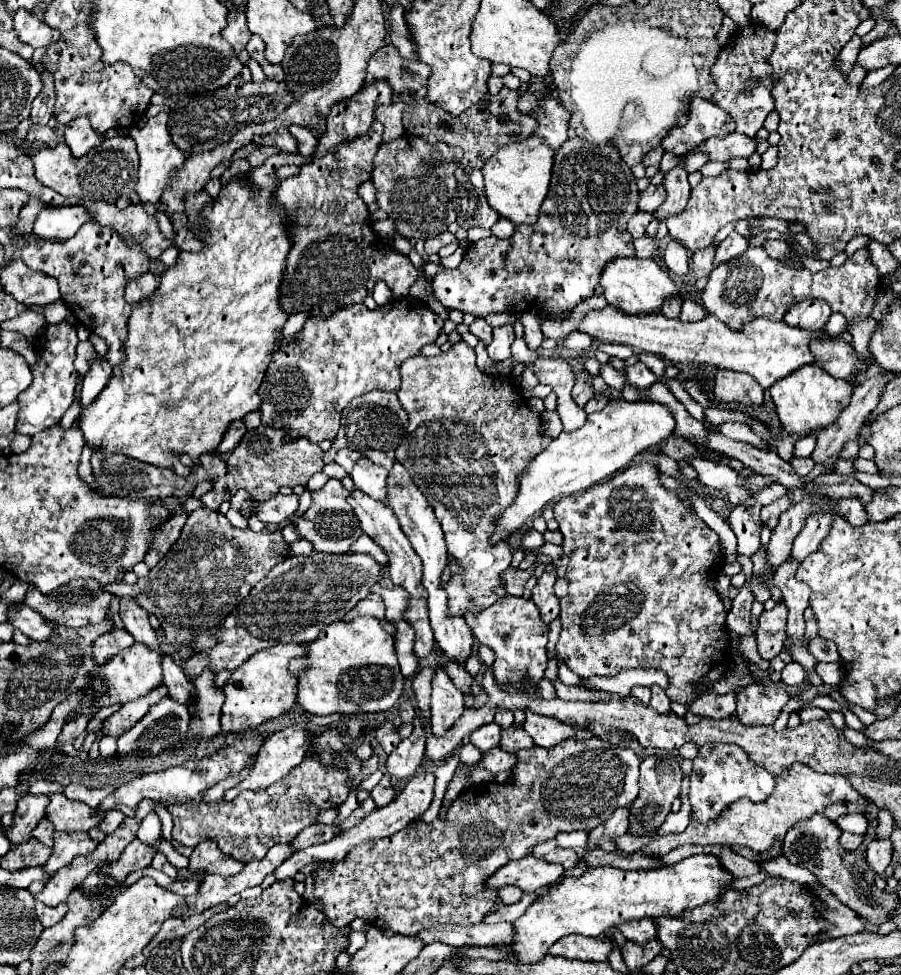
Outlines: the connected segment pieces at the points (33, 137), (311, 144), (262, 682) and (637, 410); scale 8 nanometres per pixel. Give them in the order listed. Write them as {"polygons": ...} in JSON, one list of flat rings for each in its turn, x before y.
{"polygons":[[[32,124,26,140,28,140,28,144,30,142,40,142,44,146,54,146,54,144,58,144,58,132,56,132,56,128,50,128,50,126]],[[290,126,288,130,290,130,290,134,296,136,296,140,298,140,298,154,310,156,310,154,316,150,316,136,314,136,314,132,310,132,310,128]],[[278,644,250,656,238,672,232,672,224,686,226,702,222,706,222,732,242,732,288,712,296,702,296,676,290,672,290,660,306,656,310,644]],[[614,398,600,412,588,414,582,428,574,432,562,432,554,438,546,450,542,450,536,460,532,460,526,472,520,474,520,492,510,508,496,520,496,530,492,542,508,538,514,530,528,522,544,504,572,496,592,488,594,484,610,478,614,472,630,466,632,458,646,448,652,448,672,436,676,430,676,420,666,404,654,400,628,402,624,398]]]}

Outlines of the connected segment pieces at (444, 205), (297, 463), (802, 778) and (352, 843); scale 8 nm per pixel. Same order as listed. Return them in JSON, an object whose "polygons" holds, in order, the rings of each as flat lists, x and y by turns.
{"polygons":[[[402,136,394,142,386,142,380,146,376,158,374,158,374,172,372,172,372,184,378,192,378,206,396,222,396,228,404,238,408,240,426,240,432,236,438,236,448,230,448,226,456,220,456,212,452,208,452,196,456,190,454,170,462,160,462,148,448,146,446,142,434,142,426,144,422,136]],[[262,424,244,434,244,440,238,444,238,448,230,452,226,460,228,472,212,482,212,490,206,492,200,502,208,510,218,510,220,504,230,500,240,488,248,490,256,500,270,500,270,496,276,496,282,486,306,486,312,474,322,470,322,454,324,452,318,444,312,444,306,438,286,440,284,432,278,432,278,428,266,428]],[[796,762,776,782,774,792,764,802,754,804,746,798,740,798,728,810,724,810,720,818,716,818,708,824,690,820,688,828,680,834,652,838,650,844,644,848,644,852,652,852,652,854,660,856,660,854,668,854,670,850,684,846,684,844,700,844,700,846,708,846,708,844,734,846,734,844,738,844,738,846,746,846,754,852,766,852,774,846,776,840,784,840,786,832,796,822,808,820,810,816,814,816,814,812,822,812,826,818,830,818,830,822,836,822,840,816,844,816,844,812,846,814,852,814,852,812,866,814,868,800,852,788,852,784,850,784,850,780,846,780,846,776,818,774,810,766]],[[420,772,420,774,416,774,414,778,410,778,410,780,406,782,406,786,402,788,400,796,398,796,392,804,388,804,388,806,384,806,384,808,378,808,376,812,368,814,358,826,344,830,340,836,332,838,330,842,314,844,314,846,310,846,310,848,306,848,306,850,294,852,288,860,284,860,284,862,274,870,274,876,276,876,278,880,288,878,288,876,294,876,300,868,304,868,306,864,314,862,314,858,316,858,316,860,344,860,346,854,348,854,352,848,362,846,362,844,366,844,366,842,370,842,370,840,388,838,388,836,400,832,400,830,406,828,412,820,416,820,418,816,422,816,422,814,428,810,432,798,434,798,434,780,436,780,436,778,434,778,432,772]]]}

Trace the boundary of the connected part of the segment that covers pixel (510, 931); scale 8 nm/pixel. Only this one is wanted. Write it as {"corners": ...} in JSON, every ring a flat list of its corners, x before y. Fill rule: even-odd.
{"corners":[[508,922,500,924,476,924,476,926,434,926,428,930,422,930,418,934,424,944,432,944,436,940,462,948,462,946,510,946,514,938,514,926]]}

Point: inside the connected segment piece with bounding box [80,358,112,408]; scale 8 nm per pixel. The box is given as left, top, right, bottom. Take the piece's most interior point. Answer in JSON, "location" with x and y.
{"location":[99,375]}

